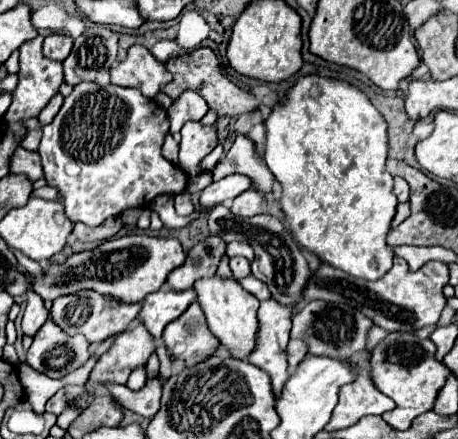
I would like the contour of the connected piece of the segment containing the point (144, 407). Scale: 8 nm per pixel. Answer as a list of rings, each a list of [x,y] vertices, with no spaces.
[[[157,377],[147,381],[141,391],[131,391],[125,385],[117,385],[117,383],[105,383],[105,387],[109,389],[113,401],[121,403],[121,407],[125,407],[125,409],[129,409],[141,417],[151,419],[159,411],[161,383]]]

